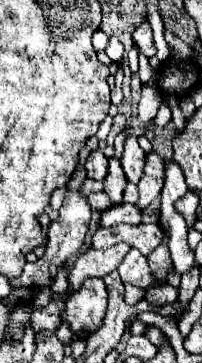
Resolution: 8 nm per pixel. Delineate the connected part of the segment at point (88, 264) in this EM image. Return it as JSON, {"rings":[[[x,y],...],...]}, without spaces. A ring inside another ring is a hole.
{"rings":[[[116,243],[114,247],[110,247],[106,251],[88,249],[72,265],[72,271],[68,275],[68,291],[54,295],[52,301],[64,301],[70,293],[78,291],[88,277],[104,277],[104,275],[108,275],[110,271],[114,271],[120,265],[120,259],[124,259],[124,255],[128,251],[130,251],[128,243]]]}

